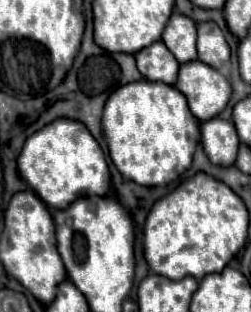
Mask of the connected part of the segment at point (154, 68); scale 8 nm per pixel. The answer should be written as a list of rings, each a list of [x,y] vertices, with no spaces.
[[[156,41],[156,43],[148,45],[146,49],[140,49],[134,57],[136,57],[140,73],[148,81],[162,81],[162,83],[174,85],[180,63],[166,49],[166,45],[162,41]]]

